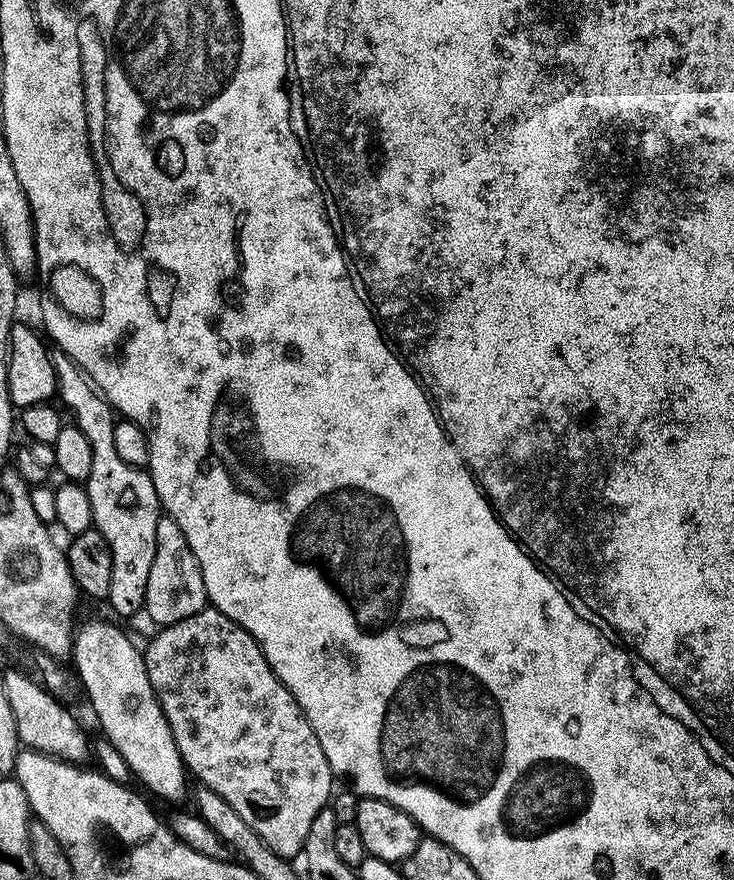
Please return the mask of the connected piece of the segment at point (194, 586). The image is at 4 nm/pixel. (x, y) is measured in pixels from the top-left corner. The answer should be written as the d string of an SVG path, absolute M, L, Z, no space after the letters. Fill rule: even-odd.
M167 514L161 515L156 531L154 562L150 565L150 578L146 578L143 611L148 612L156 626L167 626L182 622L182 618L190 618L190 614L198 614L208 603L198 558L194 558L194 550L190 550L190 542L186 542L182 526L178 526L178 522L174 522L174 518Z

